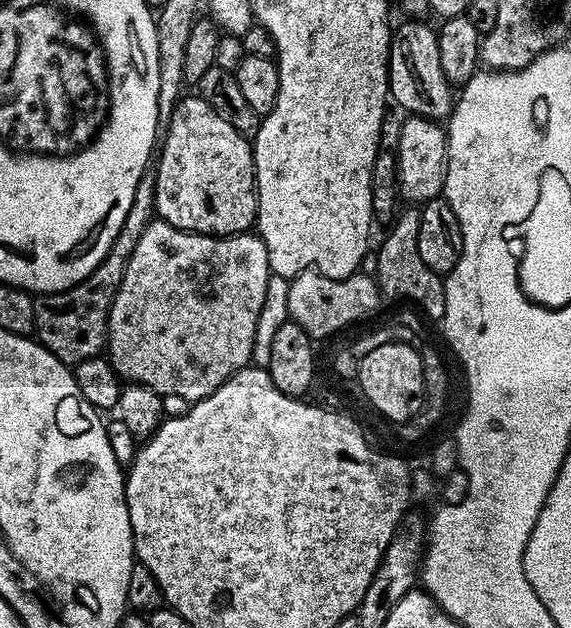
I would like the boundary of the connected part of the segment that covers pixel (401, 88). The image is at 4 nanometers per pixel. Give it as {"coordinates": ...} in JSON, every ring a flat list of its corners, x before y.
{"coordinates":[[405,22,396,27,391,39,387,80,390,99,410,115,443,120,454,109,455,94,441,67,437,32,433,26]]}

